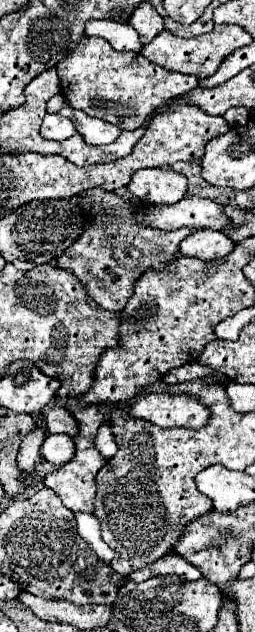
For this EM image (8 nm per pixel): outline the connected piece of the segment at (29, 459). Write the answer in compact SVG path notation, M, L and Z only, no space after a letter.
M36 416L36 428L24 438L24 444L18 452L18 466L22 470L32 470L34 464L40 460L40 444L46 436L48 432L44 432L44 418Z

